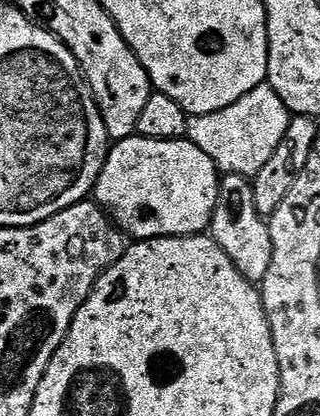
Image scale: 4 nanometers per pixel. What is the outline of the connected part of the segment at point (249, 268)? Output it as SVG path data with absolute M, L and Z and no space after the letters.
M233 173L221 176L218 199L220 201L216 204L210 226L212 240L218 243L218 247L222 247L222 251L226 251L230 263L234 263L234 267L246 280L263 283L266 271L270 271L273 244L268 230L269 222L258 211L258 207L254 207L251 180Z

